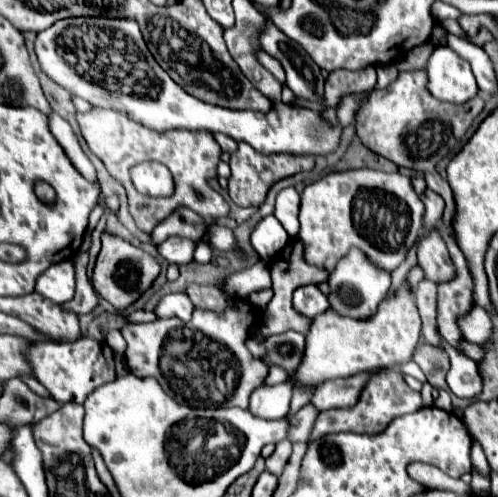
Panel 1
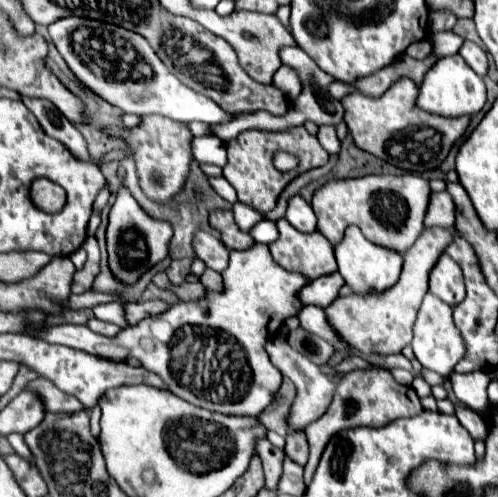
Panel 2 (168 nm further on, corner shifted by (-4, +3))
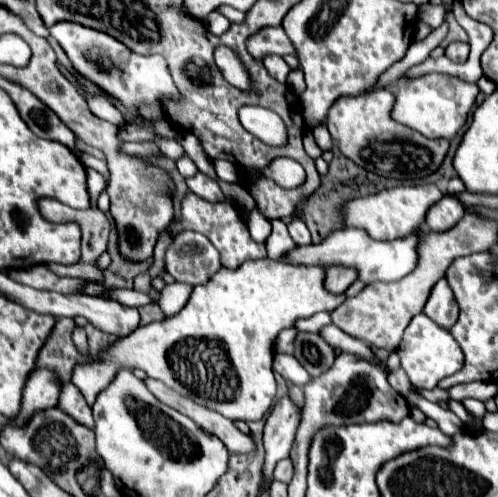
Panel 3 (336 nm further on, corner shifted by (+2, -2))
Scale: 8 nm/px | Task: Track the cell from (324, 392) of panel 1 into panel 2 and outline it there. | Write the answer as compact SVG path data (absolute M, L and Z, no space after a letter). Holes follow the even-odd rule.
M274 336L274 338L266 344L266 352L268 352L272 364L274 364L284 376L288 376L288 378L294 382L296 390L298 390L296 400L294 400L294 404L292 404L292 412L290 412L288 424L290 424L292 430L304 430L310 422L318 420L318 416L322 416L322 412L326 412L326 408L330 406L330 396L334 396L334 384L336 384L336 382L334 382L332 378L328 378L328 376L320 370L320 366L314 366L314 364L312 364L310 360L306 360L300 352L296 352L294 348L290 348L284 336Z

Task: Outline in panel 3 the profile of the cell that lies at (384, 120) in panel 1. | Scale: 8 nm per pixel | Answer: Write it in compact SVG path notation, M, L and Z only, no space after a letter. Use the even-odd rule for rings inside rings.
M374 89L372 93L360 97L340 97L326 117L332 141L338 145L344 157L380 177L410 181L438 171L448 153L448 141L428 139L418 131L396 123L390 117L392 105L394 95L388 89Z

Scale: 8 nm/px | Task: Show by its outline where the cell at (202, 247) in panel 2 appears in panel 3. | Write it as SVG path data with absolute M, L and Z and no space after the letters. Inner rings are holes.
M184 231L172 239L164 255L164 269L178 283L206 283L220 269L220 255L200 233Z

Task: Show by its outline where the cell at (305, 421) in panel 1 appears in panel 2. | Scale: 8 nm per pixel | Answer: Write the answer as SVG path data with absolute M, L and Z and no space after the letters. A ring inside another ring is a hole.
M288 432L284 452L286 452L294 462L298 462L300 466L304 466L304 464L306 464L306 460L308 460L306 434L304 434L304 432Z

